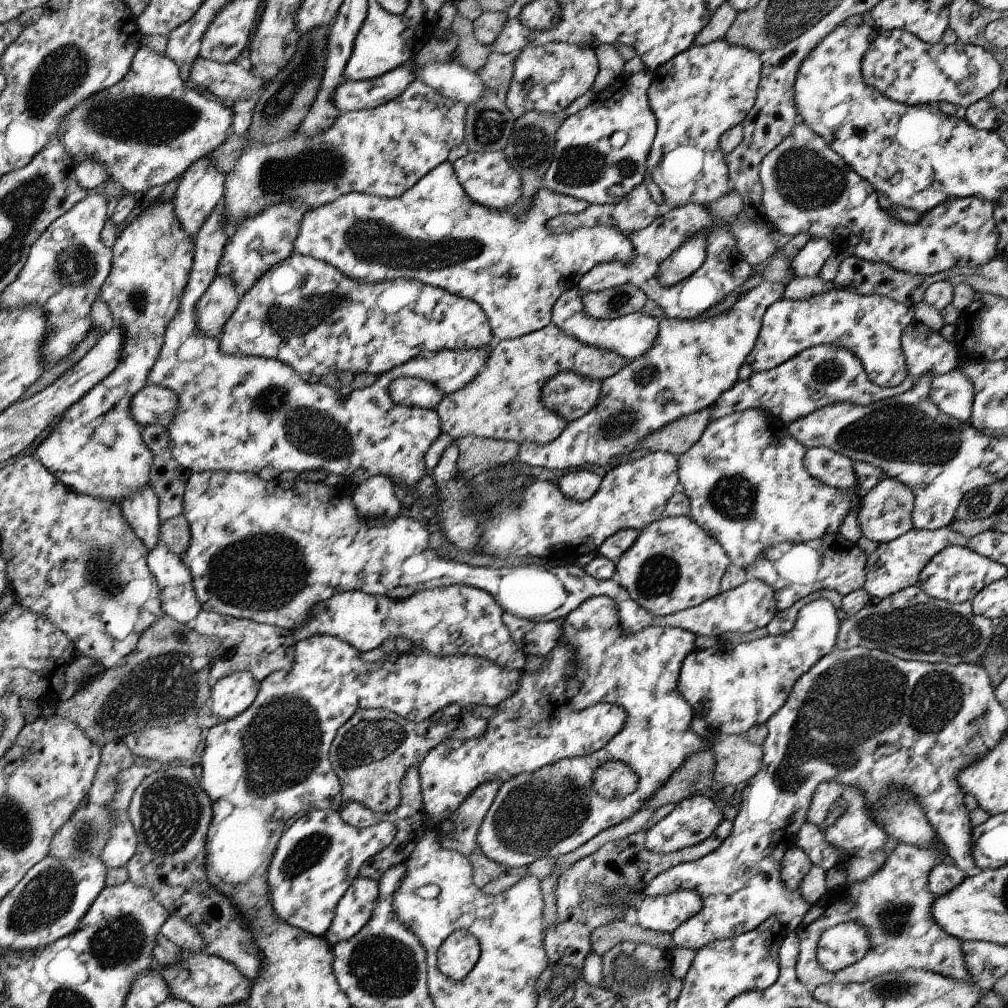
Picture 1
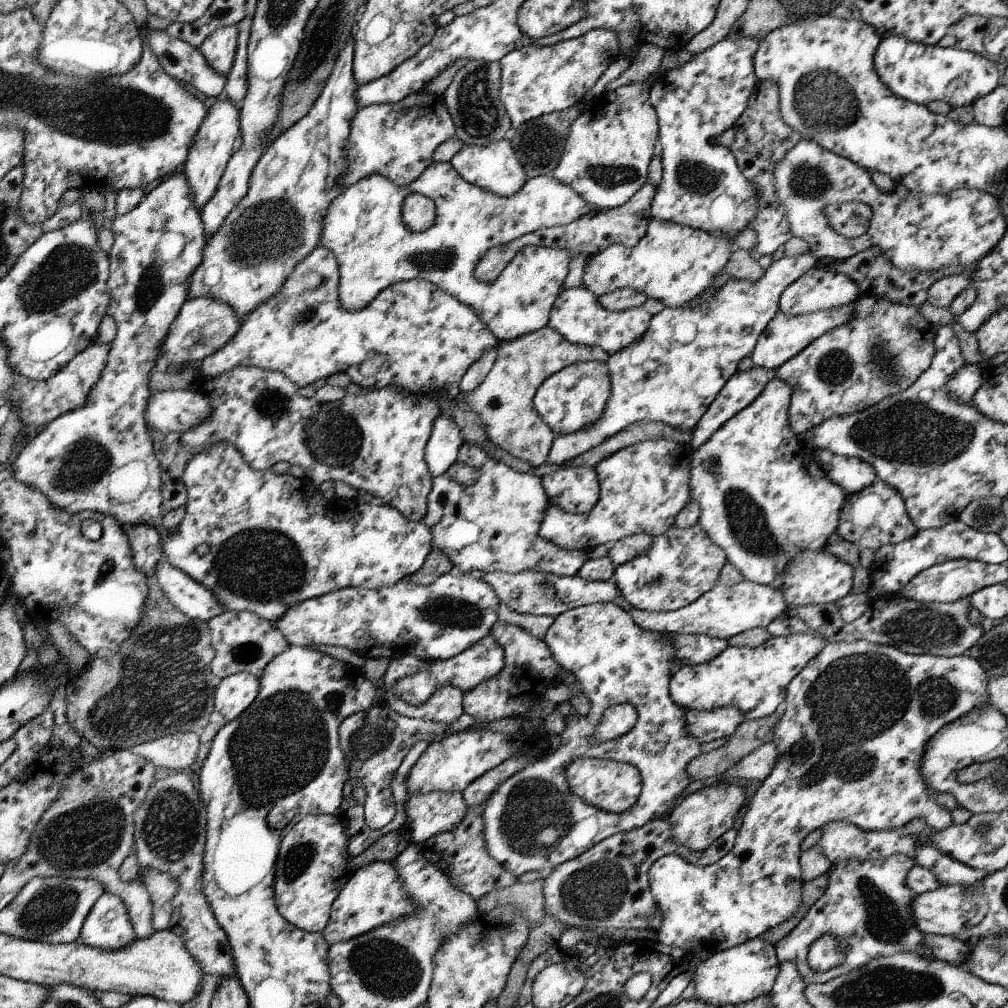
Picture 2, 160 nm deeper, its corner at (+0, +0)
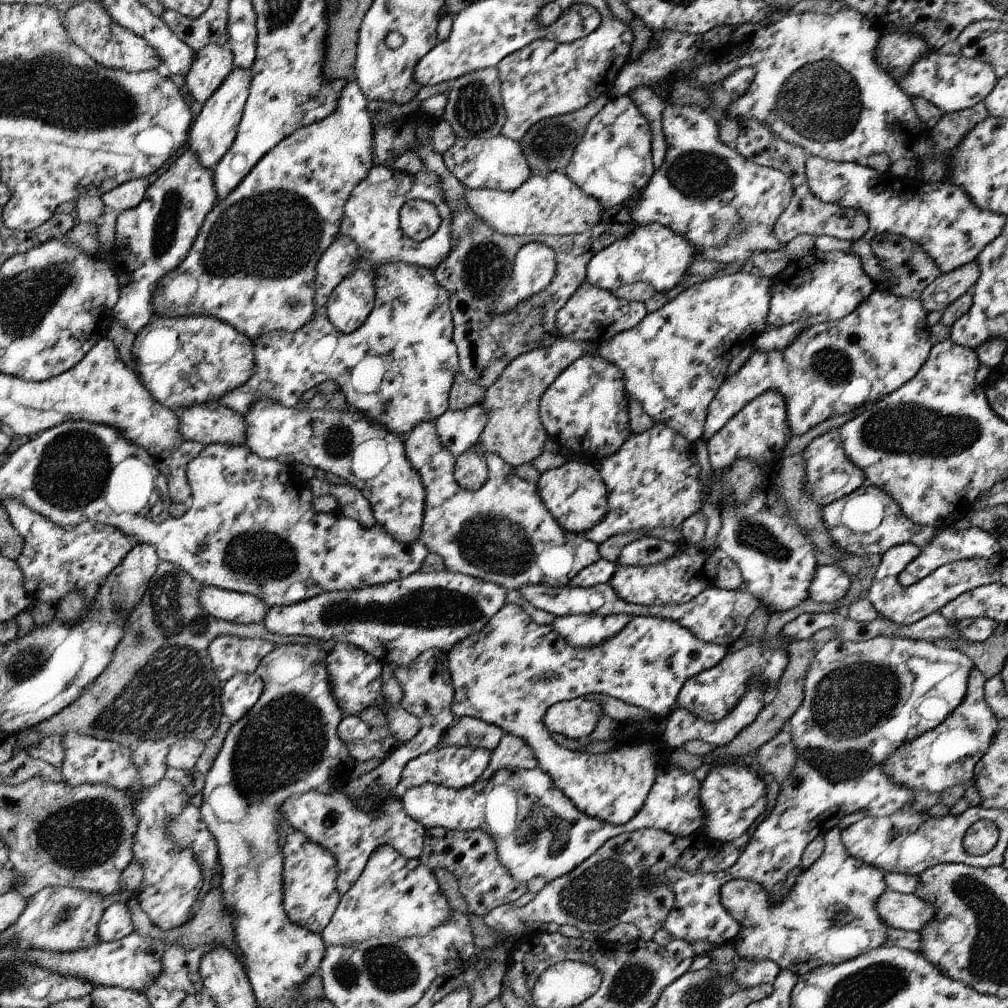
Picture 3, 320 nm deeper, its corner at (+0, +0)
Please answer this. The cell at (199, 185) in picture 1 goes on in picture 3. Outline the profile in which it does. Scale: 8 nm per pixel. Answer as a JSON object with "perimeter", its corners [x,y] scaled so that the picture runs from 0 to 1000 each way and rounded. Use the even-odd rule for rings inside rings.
{"perimeter":[[[233,66],[225,75],[221,85],[201,103],[188,135],[188,143],[189,144],[188,148],[195,153],[195,159],[198,159],[203,166],[212,169],[218,158],[229,149],[248,95],[250,79],[251,71],[248,68]]]}

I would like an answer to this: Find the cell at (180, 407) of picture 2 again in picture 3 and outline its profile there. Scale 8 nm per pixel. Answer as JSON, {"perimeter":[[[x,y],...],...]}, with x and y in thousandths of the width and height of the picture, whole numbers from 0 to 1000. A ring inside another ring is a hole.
{"perimeter":[[[216,398],[180,406],[175,411],[178,428],[185,438],[201,441],[240,441],[243,438],[245,421],[241,413]]]}

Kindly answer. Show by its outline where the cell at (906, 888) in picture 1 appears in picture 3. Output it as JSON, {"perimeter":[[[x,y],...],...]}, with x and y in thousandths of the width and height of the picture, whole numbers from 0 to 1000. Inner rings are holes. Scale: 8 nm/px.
{"perimeter":[[[829,818],[828,820],[825,820],[825,823],[822,823],[817,827],[818,840],[816,841],[813,851],[812,851],[810,855],[807,855],[804,861],[795,864],[784,885],[774,895],[771,889],[765,890],[757,878],[746,875],[745,873],[728,872],[716,881],[716,897],[721,901],[721,904],[733,914],[734,923],[732,931],[728,934],[729,942],[732,946],[731,950],[740,951],[741,953],[765,952],[766,954],[773,956],[775,961],[785,962],[788,966],[792,966],[792,969],[794,969],[810,959],[821,955],[831,956],[832,954],[849,950],[851,947],[856,944],[861,944],[863,941],[871,940],[871,938],[879,937],[881,919],[870,908],[868,902],[868,893],[872,892],[872,889],[880,882],[877,873],[879,866],[876,866],[872,861],[863,859],[850,851],[845,851],[845,849],[839,848],[840,841],[837,841],[837,836],[834,832],[835,824],[836,822]]]}

